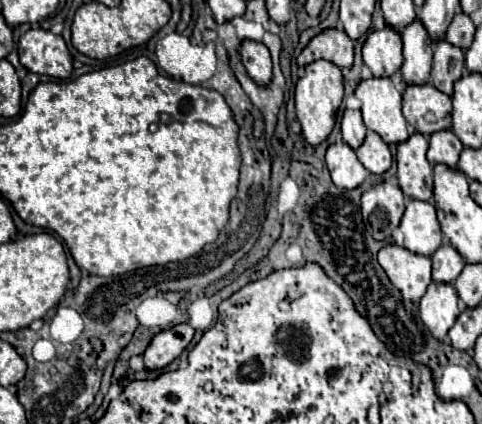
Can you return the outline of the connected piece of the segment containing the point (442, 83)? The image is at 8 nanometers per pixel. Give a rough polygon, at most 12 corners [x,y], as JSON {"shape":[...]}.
{"shape":[[447,41],[435,45],[433,87],[451,97],[463,75],[463,51]]}

